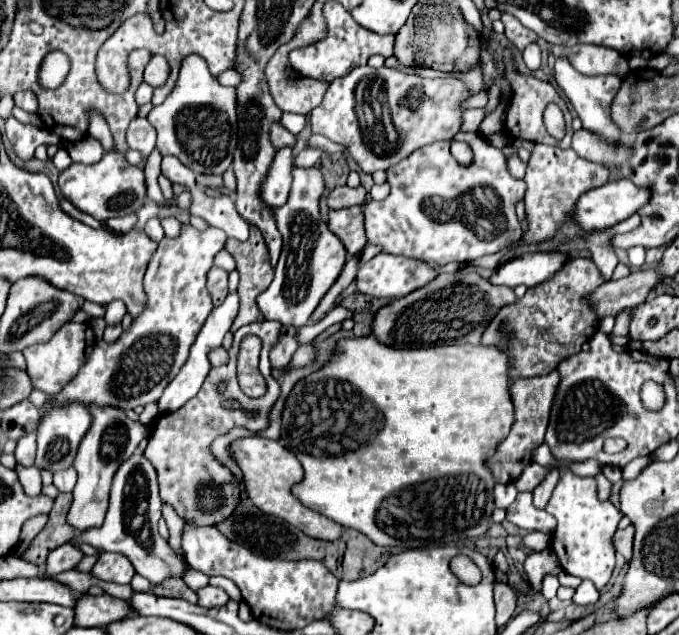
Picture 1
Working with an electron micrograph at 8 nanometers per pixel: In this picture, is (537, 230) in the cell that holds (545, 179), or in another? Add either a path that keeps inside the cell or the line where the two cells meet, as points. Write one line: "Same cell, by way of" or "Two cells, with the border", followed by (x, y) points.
Same cell, by way of (536, 198), (536, 230)

